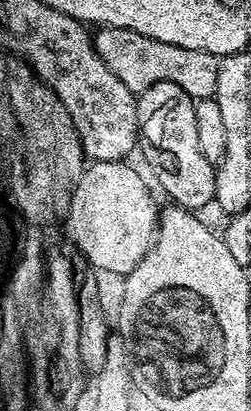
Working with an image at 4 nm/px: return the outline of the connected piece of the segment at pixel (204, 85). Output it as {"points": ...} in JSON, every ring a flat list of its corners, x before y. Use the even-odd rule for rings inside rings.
{"points":[[104,27,98,33,97,46,104,61,131,91,142,93,161,81,173,81,196,101,216,98,220,56,201,49,181,49,181,45,169,45,157,41,157,37,145,37,145,33,133,33,133,29,124,27]]}

